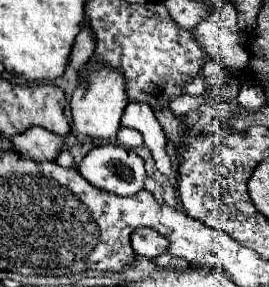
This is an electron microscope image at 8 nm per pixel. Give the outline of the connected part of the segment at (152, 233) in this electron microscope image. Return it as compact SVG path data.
M138 228L132 234L132 248L136 254L152 260L168 250L168 240L164 240L164 236L158 236L158 232L152 228Z

